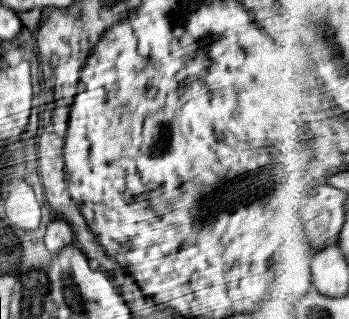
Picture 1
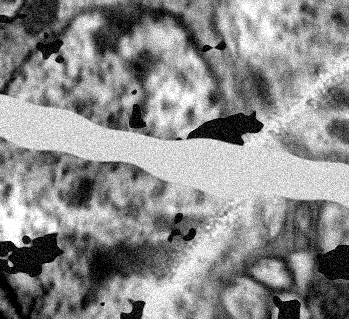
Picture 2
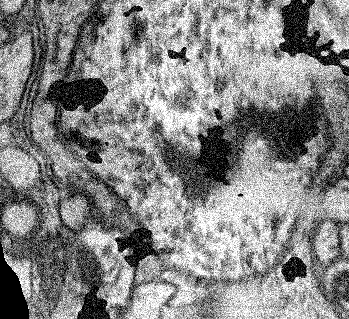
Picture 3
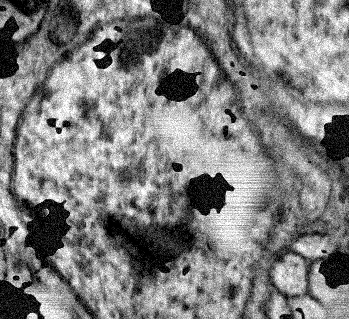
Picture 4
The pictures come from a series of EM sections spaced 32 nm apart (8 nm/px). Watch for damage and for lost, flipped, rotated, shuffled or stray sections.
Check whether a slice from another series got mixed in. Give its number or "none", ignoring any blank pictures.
none

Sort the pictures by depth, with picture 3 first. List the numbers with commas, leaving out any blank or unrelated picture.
3, 4, 2, 1

